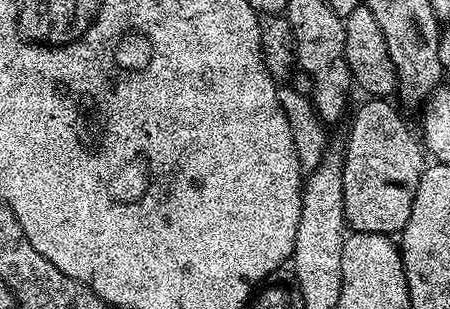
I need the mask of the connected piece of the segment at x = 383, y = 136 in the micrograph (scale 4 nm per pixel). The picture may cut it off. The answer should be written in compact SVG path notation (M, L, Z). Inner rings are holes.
M367 98L355 112L343 152L345 218L351 232L391 236L402 233L425 167L425 148L387 98Z

